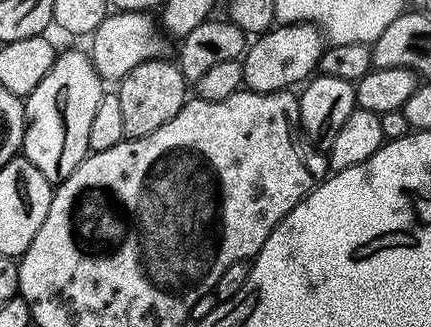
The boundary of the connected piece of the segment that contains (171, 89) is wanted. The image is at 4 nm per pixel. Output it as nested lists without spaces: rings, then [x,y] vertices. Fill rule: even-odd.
[[[156,58],[138,64],[118,83],[117,91],[121,98],[121,115],[124,120],[126,139],[149,135],[173,118],[173,115],[183,108],[188,99],[187,81],[178,65],[174,61],[169,62],[165,59]]]

